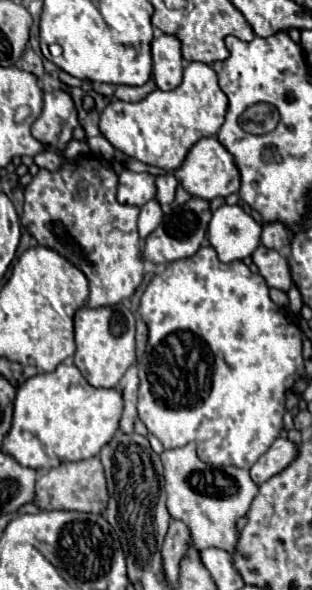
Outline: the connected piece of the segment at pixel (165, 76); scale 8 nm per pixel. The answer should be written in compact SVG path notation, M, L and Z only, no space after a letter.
M160 35L152 43L152 59L154 59L154 81L158 89L170 91L176 89L182 81L184 59L180 51L180 39L174 35Z

